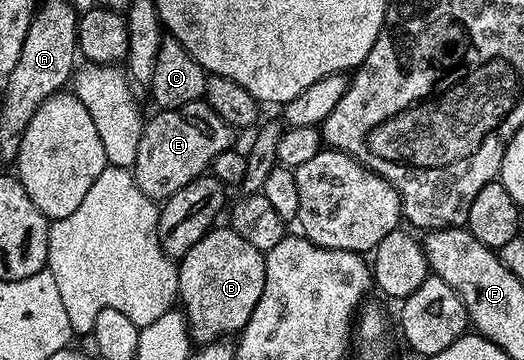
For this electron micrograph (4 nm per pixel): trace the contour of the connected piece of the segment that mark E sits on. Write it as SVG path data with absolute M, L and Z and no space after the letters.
M207 102L182 106L179 110L160 110L147 117L140 139L135 141L136 161L130 171L138 190L152 200L169 200L182 186L194 182L211 169L214 158L233 147L234 130Z

